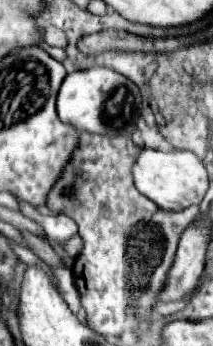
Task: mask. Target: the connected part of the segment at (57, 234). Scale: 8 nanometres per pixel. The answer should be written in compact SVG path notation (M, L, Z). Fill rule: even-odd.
M21 202L21 212L33 220L37 220L39 224L45 226L45 232L49 236L49 240L55 242L63 242L69 240L71 236L77 234L77 224L65 216L65 214L55 214L55 216L43 216L39 210L35 210L33 206L27 206L27 202Z

